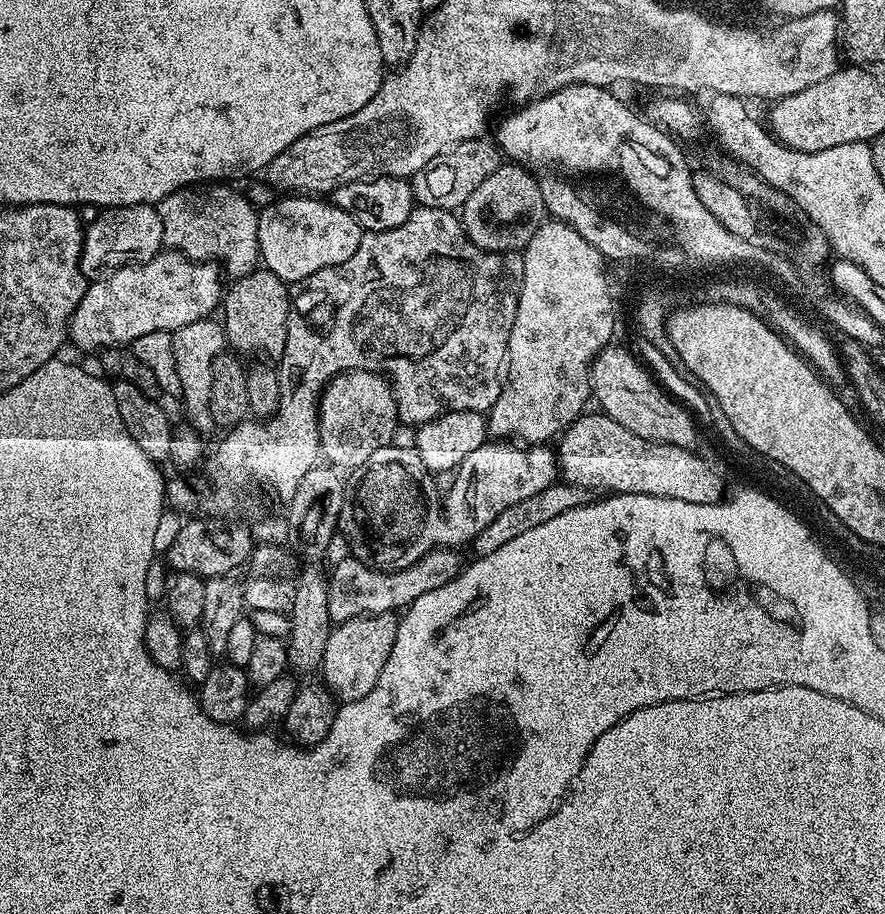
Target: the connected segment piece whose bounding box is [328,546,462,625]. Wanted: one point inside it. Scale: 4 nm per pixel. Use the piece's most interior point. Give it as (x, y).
(355, 589)

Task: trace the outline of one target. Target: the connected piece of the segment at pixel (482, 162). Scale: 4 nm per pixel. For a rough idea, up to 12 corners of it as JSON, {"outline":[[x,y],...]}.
{"outline":[[488,138],[449,148],[410,177],[422,208],[463,209],[502,153]]}

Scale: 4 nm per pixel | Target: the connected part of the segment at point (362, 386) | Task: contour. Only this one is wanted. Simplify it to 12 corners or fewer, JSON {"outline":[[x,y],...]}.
{"outline":[[379,372],[320,393],[318,448],[359,470],[391,445],[396,395]]}

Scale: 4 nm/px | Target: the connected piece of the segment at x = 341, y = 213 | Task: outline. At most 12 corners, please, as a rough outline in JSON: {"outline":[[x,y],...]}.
{"outline":[[327,199],[258,212],[260,260],[285,282],[346,262],[362,229]]}

